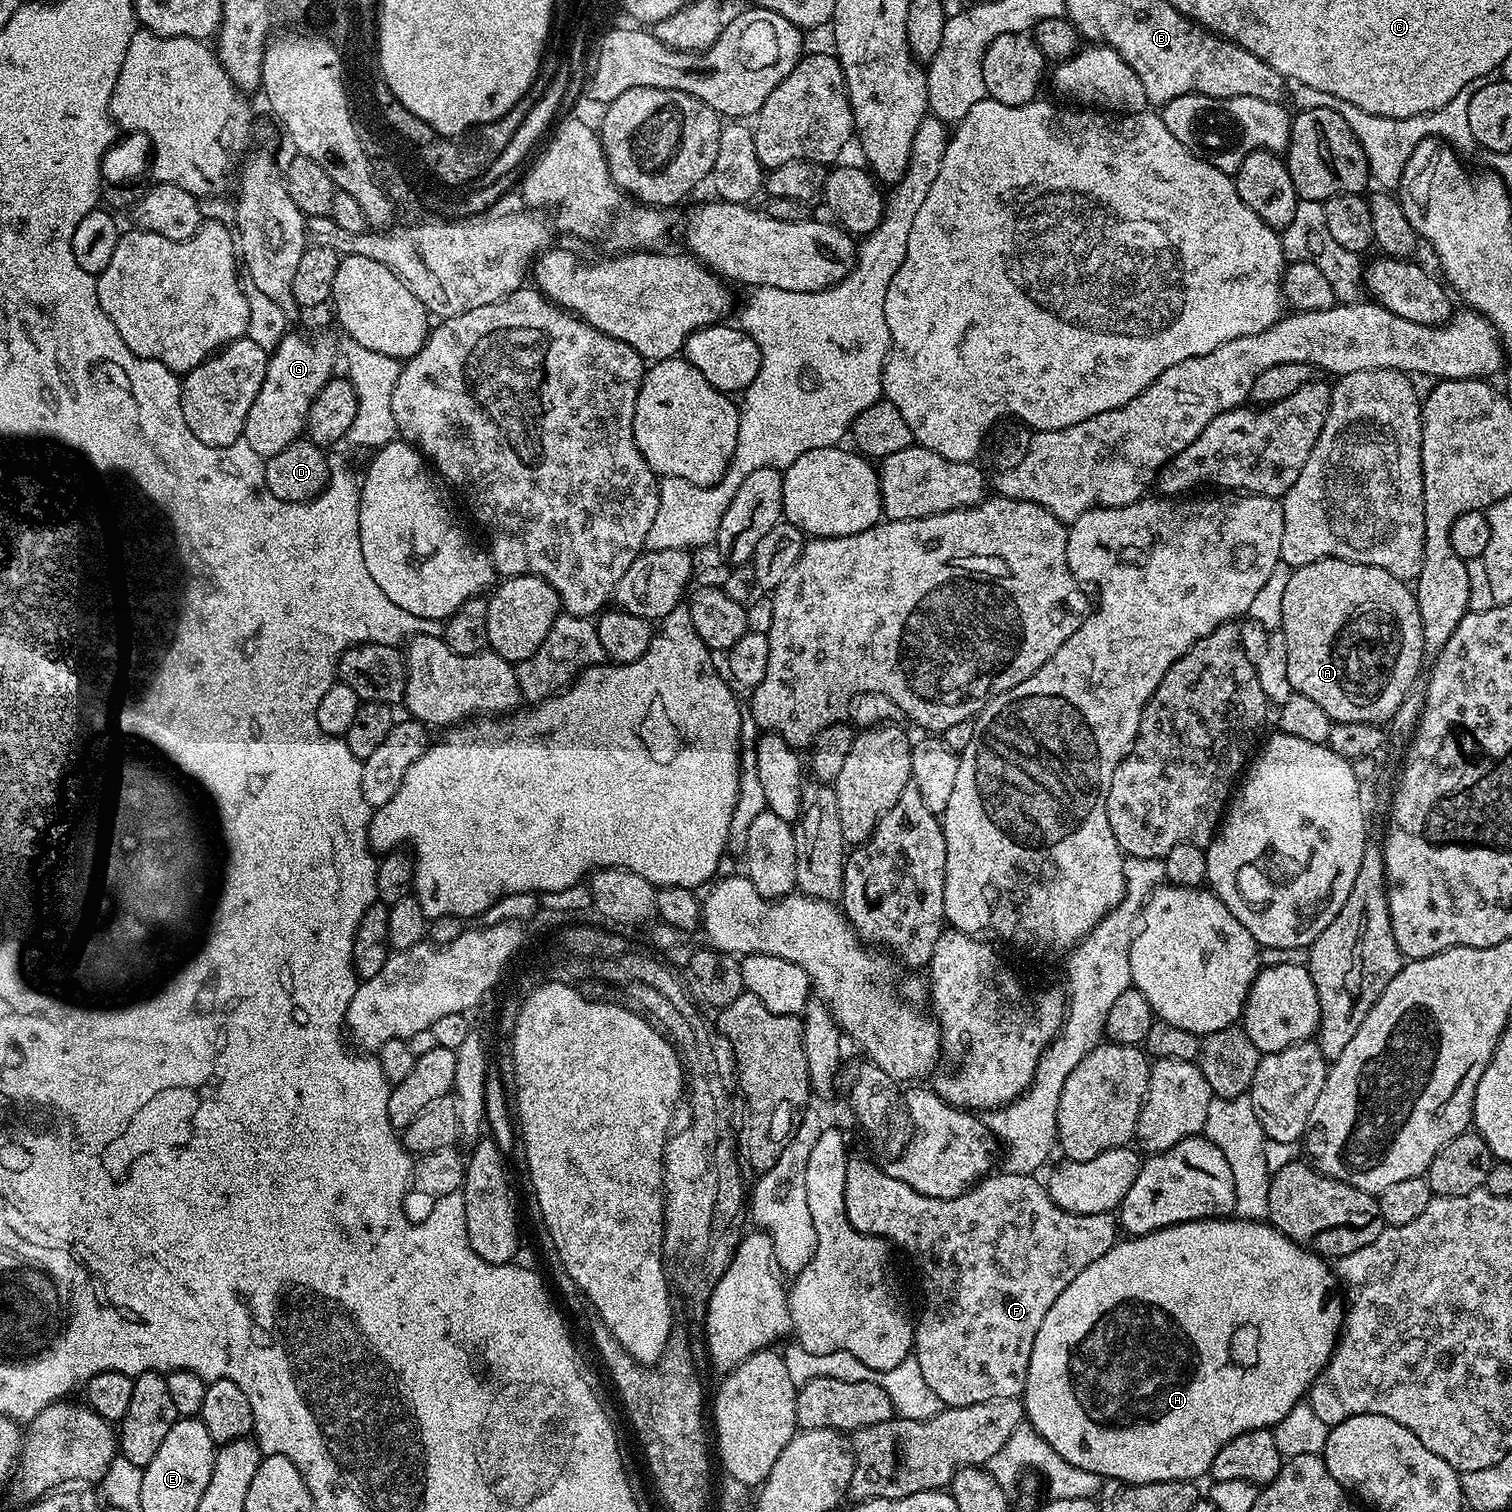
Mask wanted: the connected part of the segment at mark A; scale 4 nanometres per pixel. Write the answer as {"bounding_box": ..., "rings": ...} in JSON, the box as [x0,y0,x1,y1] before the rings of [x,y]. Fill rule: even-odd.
{"bounding_box":[1280,558,1426,724],"rings":[[[1326,558],[1318,562],[1310,562],[1301,568],[1292,569],[1292,577],[1286,582],[1286,590],[1282,593],[1282,622],[1280,628],[1284,633],[1286,642],[1286,674],[1290,678],[1293,693],[1311,698],[1326,710],[1326,714],[1337,724],[1350,722],[1366,722],[1367,724],[1380,724],[1391,721],[1393,714],[1402,706],[1409,692],[1413,691],[1416,675],[1424,664],[1426,649],[1424,647],[1424,631],[1422,618],[1418,610],[1415,591],[1405,581],[1394,578],[1394,574],[1386,574],[1378,566],[1355,564],[1345,560]]]}

